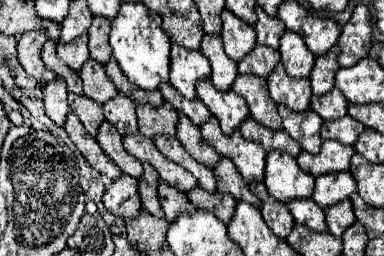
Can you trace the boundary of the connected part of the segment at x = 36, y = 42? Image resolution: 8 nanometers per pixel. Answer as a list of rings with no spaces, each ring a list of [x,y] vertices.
[[[29,32],[29,34],[21,36],[21,40],[17,44],[17,60],[19,60],[19,64],[23,66],[23,70],[31,78],[35,78],[35,80],[39,80],[43,84],[53,82],[57,78],[41,62],[41,46],[45,44],[45,40],[47,40],[45,32]]]

